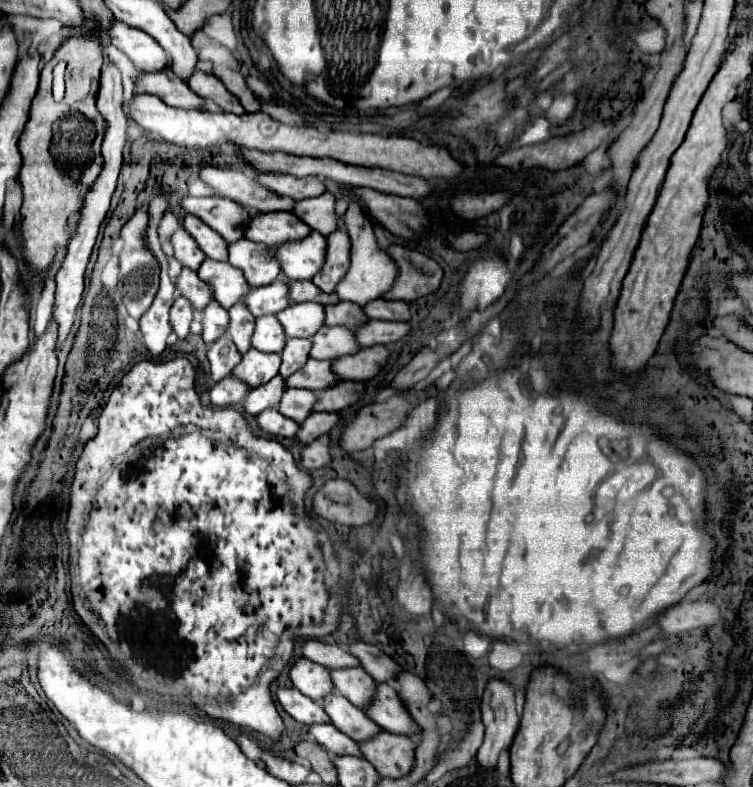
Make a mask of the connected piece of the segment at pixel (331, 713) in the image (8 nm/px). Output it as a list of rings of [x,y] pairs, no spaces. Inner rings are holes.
[[[340,694],[324,696],[322,706],[324,706],[324,712],[328,714],[330,722],[356,742],[372,738],[374,734],[380,732],[380,728],[358,706],[352,706]]]

